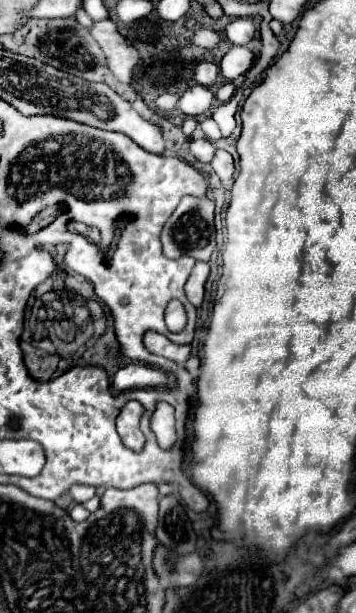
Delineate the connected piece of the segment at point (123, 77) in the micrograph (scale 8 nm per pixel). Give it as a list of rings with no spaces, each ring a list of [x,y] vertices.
[[[110,19],[93,23],[91,35],[99,43],[99,47],[103,49],[103,53],[107,57],[109,71],[121,83],[129,83],[131,81],[131,69],[139,61],[137,49],[133,45],[129,45],[123,35],[117,33],[117,27]]]

